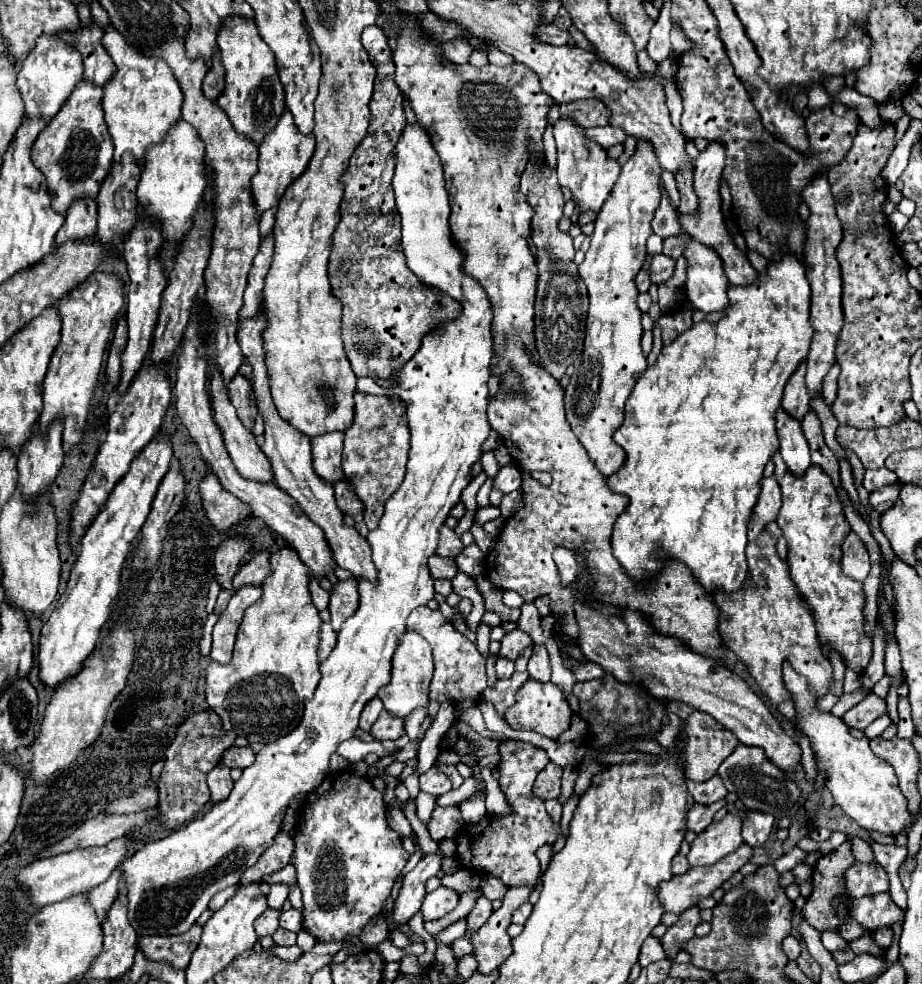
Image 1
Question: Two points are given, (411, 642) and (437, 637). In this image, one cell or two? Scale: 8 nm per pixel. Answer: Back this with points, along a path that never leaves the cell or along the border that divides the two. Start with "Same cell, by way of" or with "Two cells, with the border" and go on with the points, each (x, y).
Two cells, with the border (408, 627), (413, 632), (417, 632), (417, 634), (425, 637), (432, 650), (434, 674), (430, 685), (430, 701)

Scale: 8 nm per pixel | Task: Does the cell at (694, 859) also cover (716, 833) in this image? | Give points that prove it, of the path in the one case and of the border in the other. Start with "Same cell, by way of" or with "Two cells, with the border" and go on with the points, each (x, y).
Same cell, by way of (700, 841)

